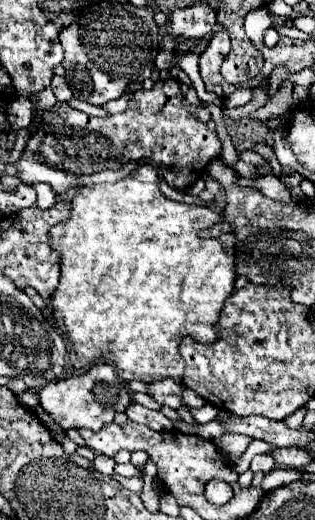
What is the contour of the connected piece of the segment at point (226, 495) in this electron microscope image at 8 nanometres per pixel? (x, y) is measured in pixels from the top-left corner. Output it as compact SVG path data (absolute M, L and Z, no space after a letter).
M207 484L205 488L205 498L213 504L225 504L227 500L233 498L233 490L229 484Z

